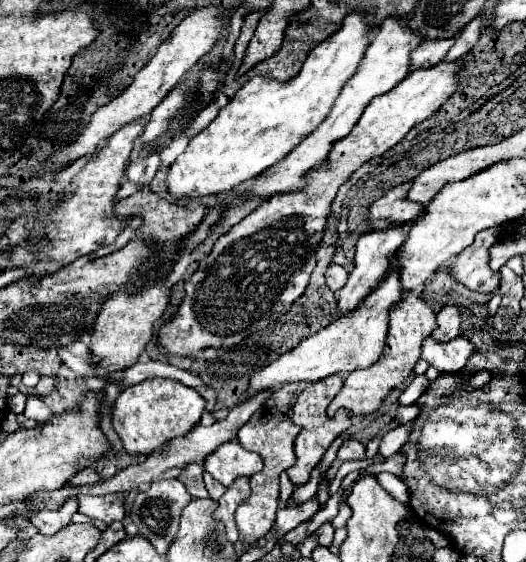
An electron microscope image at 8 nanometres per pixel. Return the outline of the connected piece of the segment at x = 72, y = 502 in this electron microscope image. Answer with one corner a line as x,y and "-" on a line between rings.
72,497
72,499
66,499
58,509
38,509
38,511
28,511
26,515
30,517
32,525
44,533
44,535
54,535
56,531
60,531
62,527
66,527
70,523
70,517
72,513
76,513
78,509
78,501

